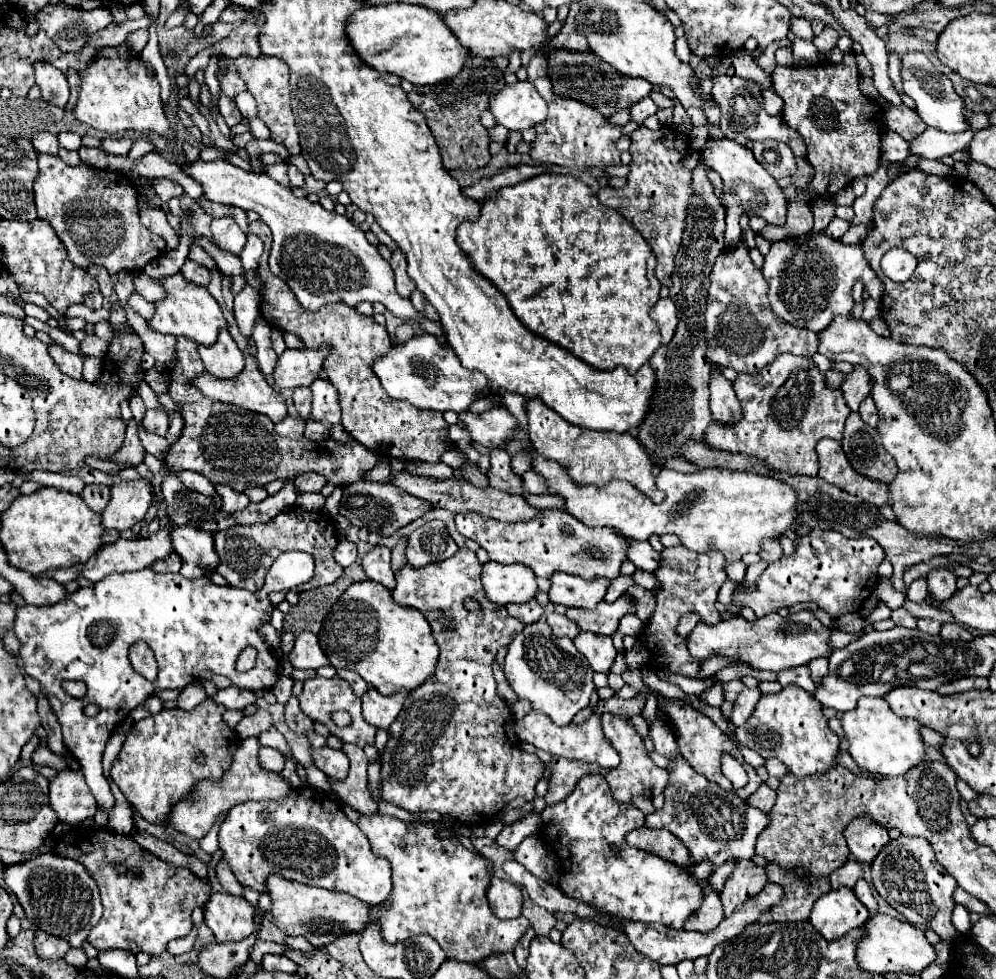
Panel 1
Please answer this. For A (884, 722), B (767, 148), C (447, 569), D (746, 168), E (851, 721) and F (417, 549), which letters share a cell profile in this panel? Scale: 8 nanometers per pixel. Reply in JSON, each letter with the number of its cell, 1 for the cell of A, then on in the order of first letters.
{"A":1,"B":2,"C":3,"D":4,"E":1,"F":5}

